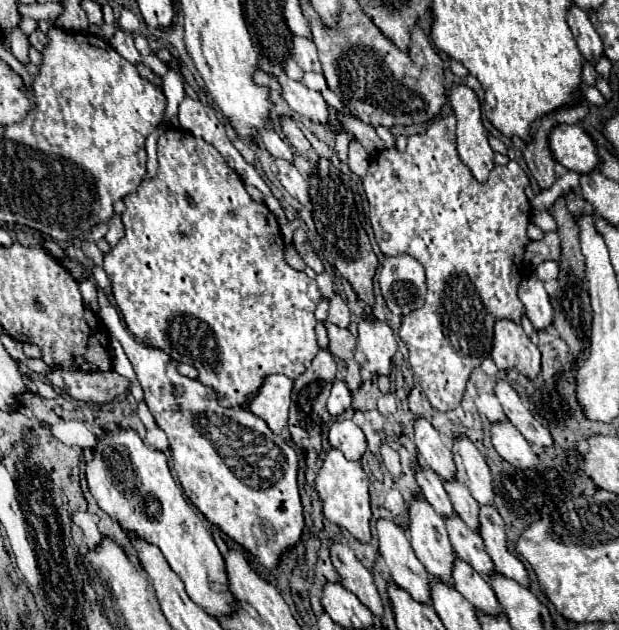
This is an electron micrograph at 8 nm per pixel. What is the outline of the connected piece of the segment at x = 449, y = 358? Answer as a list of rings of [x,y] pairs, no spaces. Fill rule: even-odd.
[[[455,116],[439,118],[429,124],[423,134],[409,136],[405,152],[397,152],[395,148],[379,152],[363,178],[371,208],[371,226],[381,252],[385,256],[409,254],[417,258],[427,272],[425,306],[403,318],[399,336],[409,350],[409,366],[417,374],[431,406],[439,412],[449,412],[459,406],[473,368],[489,358],[495,322],[505,318],[521,324],[525,316],[525,306],[517,298],[517,288],[521,282],[523,252],[529,244],[527,226],[531,206],[523,192],[527,186],[529,178],[515,160],[507,166],[495,166],[485,184],[477,182],[457,154]]]

